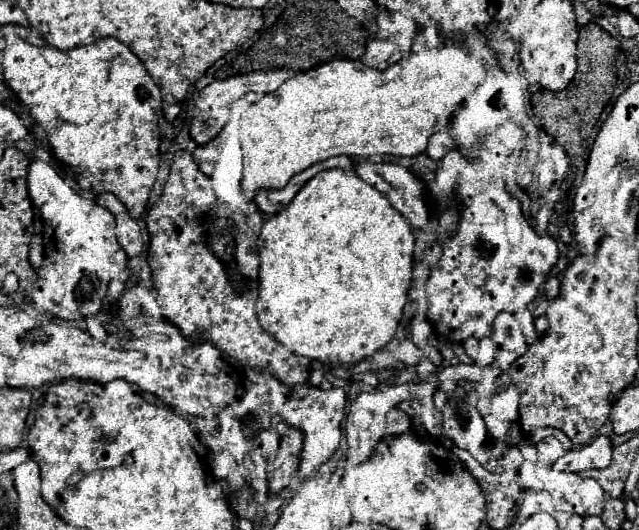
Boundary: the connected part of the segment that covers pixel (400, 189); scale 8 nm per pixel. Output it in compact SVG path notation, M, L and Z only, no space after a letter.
M361 159L353 165L353 173L357 173L357 177L361 177L367 185L373 185L377 191L387 195L391 205L413 227L429 227L429 221L425 219L425 207L419 197L421 183L407 168L373 159Z

